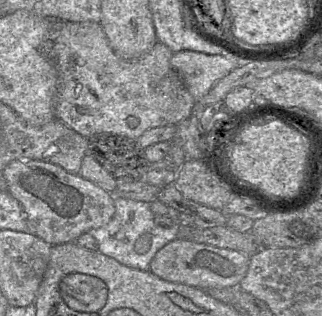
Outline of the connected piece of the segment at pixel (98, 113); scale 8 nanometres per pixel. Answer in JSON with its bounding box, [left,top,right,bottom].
[40,21,196,140]

